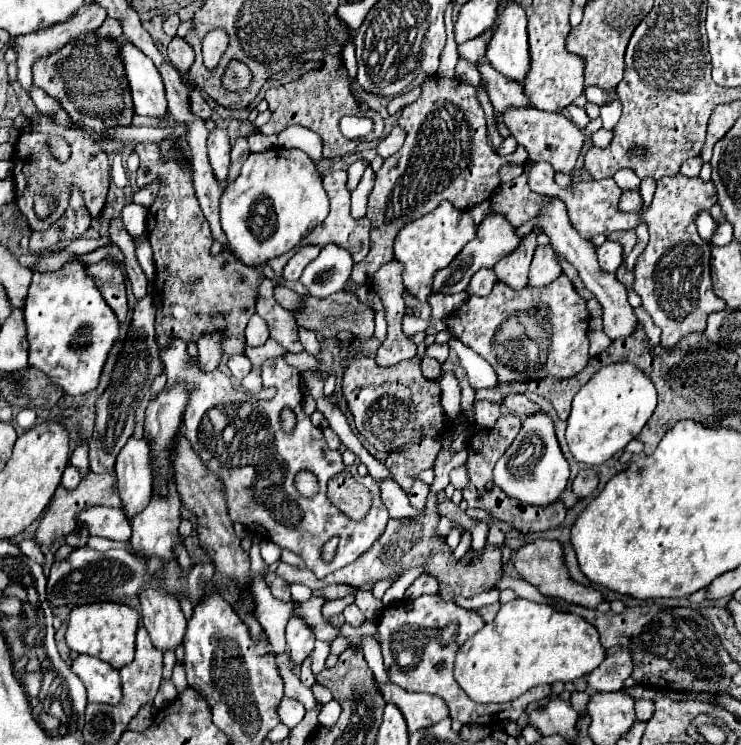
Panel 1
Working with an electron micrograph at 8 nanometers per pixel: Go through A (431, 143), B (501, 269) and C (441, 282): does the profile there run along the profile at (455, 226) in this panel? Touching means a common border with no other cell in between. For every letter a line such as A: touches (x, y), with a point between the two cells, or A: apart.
A: touches (424, 215)
B: apart
C: touches (453, 258)

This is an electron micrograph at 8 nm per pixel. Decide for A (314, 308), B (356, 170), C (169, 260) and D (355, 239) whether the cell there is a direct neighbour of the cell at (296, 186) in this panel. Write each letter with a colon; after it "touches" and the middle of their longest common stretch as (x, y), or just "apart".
A: apart
B: apart
C: touches (241, 261)
D: touches (325, 216)

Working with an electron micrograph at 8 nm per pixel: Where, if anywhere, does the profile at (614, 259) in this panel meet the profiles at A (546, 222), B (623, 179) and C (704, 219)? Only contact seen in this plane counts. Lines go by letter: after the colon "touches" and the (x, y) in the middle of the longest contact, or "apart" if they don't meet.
A: touches (599, 264)
B: apart
C: apart

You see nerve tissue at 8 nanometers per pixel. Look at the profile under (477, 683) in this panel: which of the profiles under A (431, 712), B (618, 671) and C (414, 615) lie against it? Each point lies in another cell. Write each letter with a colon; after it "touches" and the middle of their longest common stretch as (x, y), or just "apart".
A: apart
B: touches (597, 666)
C: touches (467, 694)

